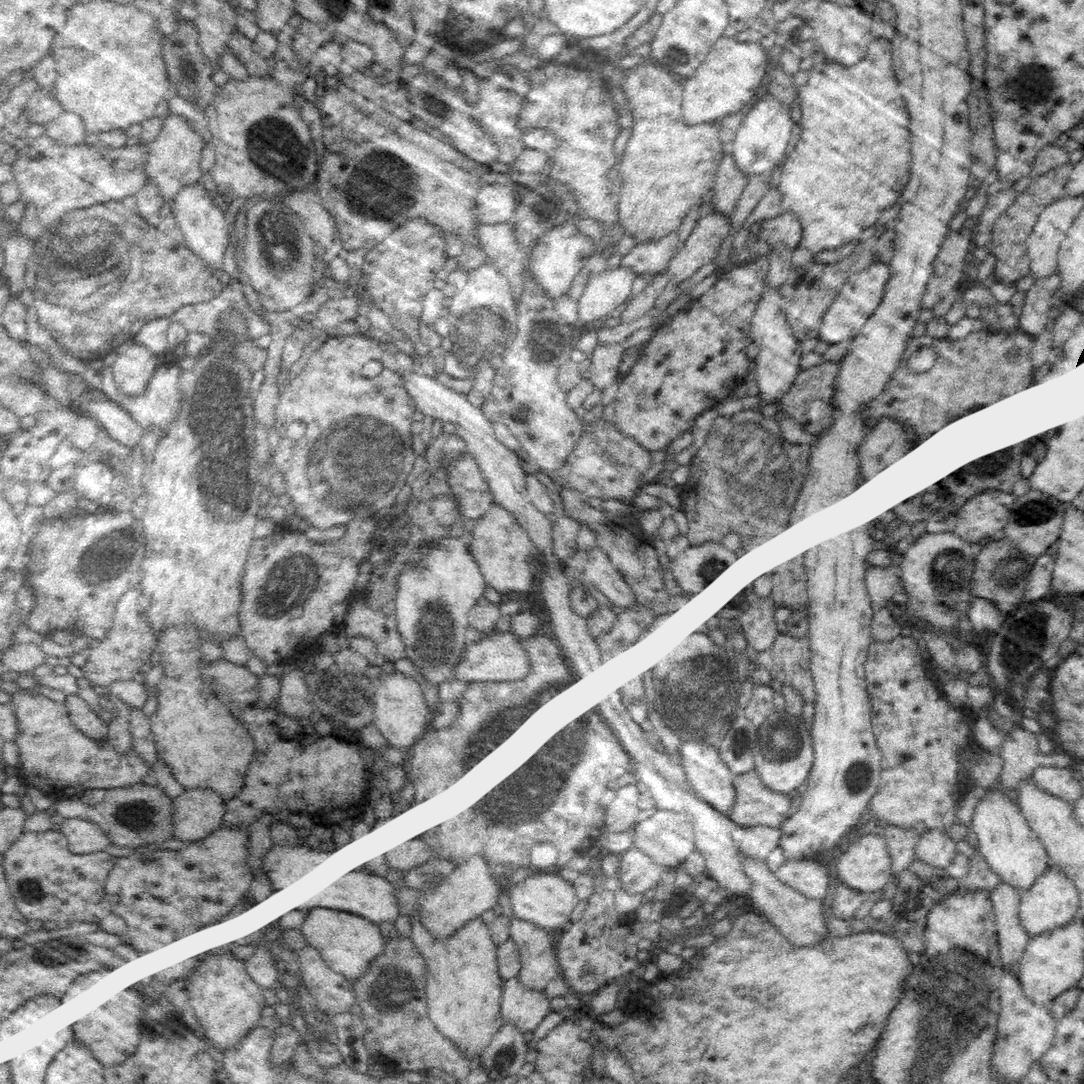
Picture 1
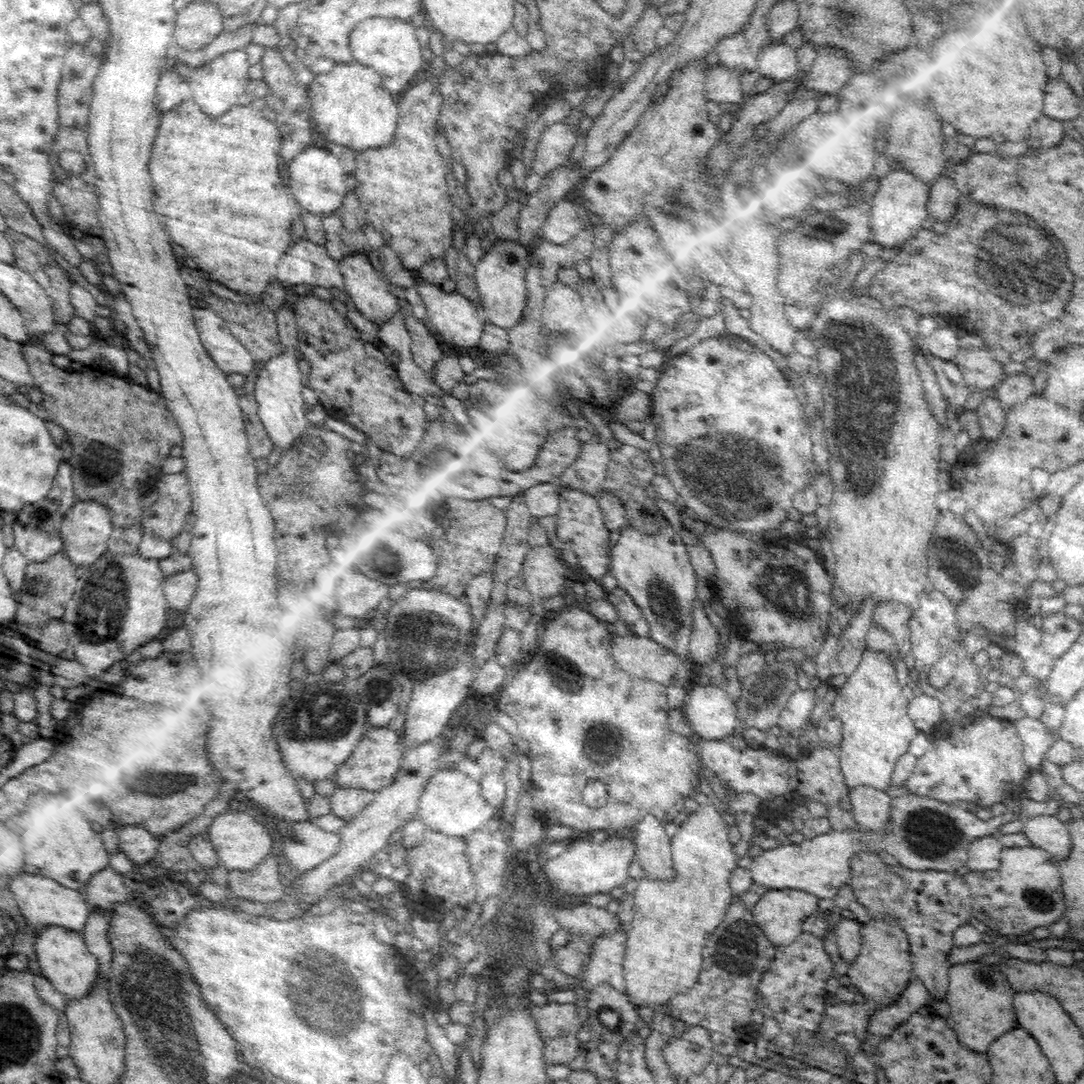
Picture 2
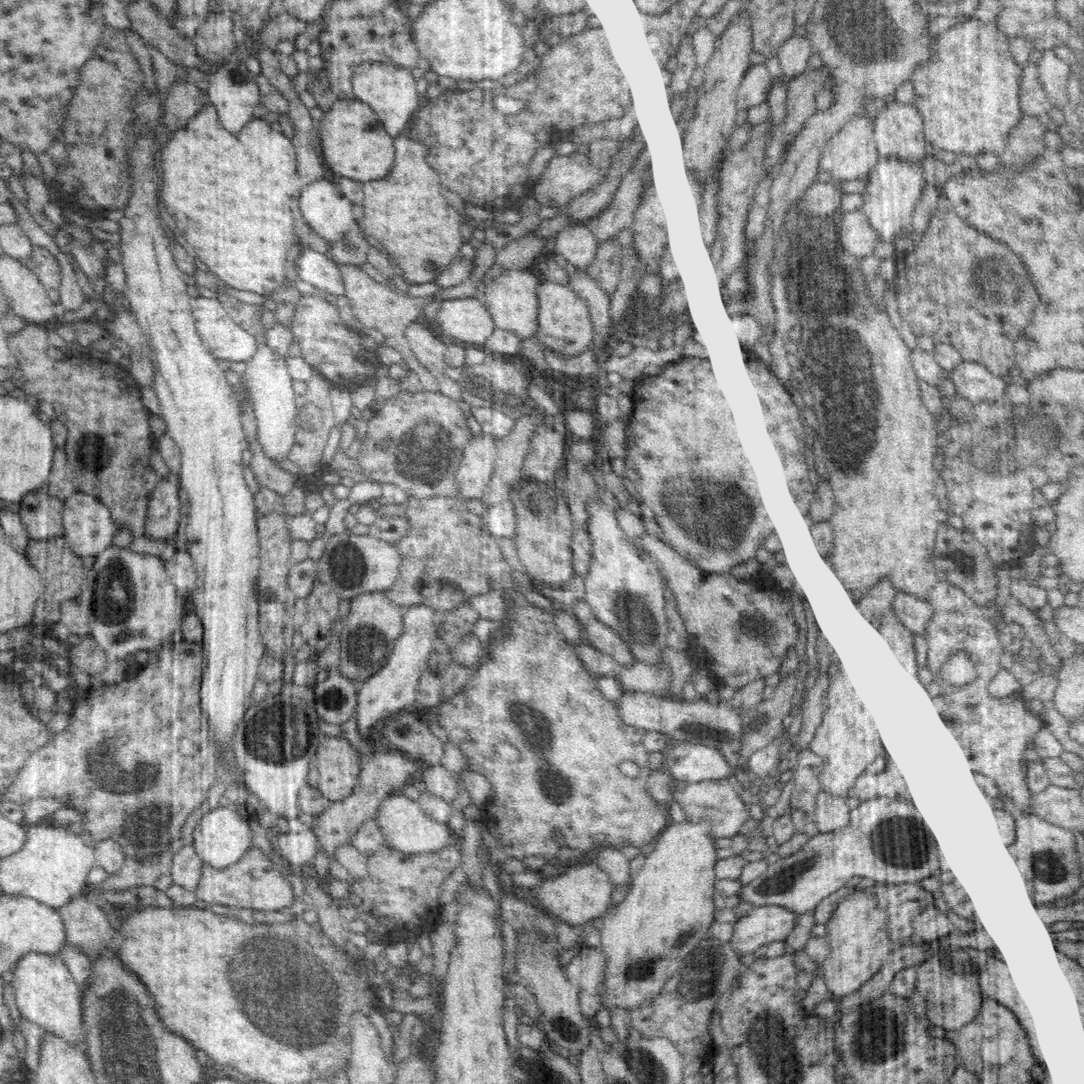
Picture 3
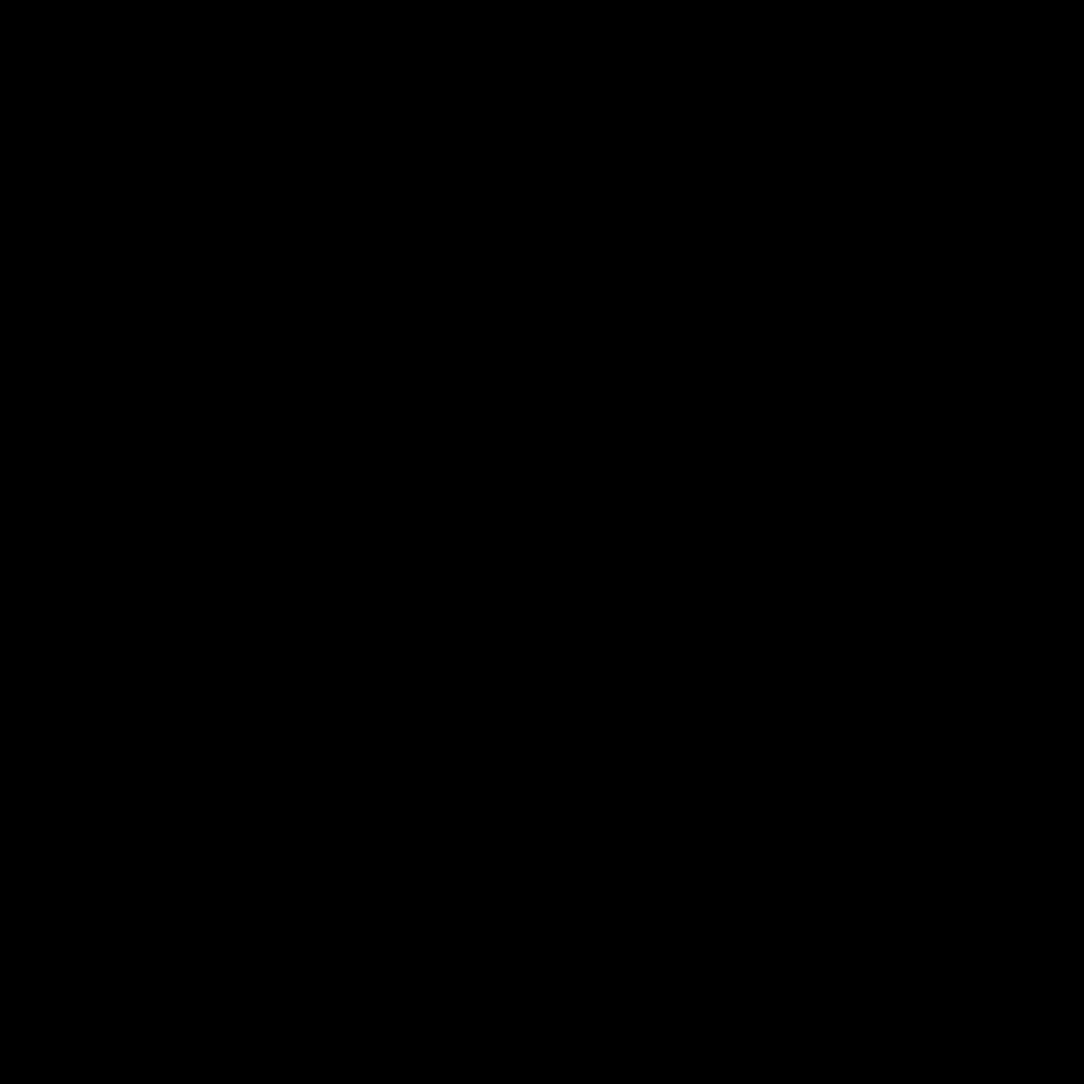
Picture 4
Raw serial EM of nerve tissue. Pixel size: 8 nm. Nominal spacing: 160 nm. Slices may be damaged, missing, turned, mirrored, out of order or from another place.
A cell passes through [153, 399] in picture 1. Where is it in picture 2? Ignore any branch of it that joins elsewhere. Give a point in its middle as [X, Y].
[953, 386]

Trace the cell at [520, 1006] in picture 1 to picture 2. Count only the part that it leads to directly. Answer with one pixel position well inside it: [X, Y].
[607, 963]

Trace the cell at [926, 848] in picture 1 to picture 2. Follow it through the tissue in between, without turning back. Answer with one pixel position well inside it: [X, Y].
[136, 845]

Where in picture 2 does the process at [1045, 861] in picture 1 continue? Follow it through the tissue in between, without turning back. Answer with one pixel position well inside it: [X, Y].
[65, 849]

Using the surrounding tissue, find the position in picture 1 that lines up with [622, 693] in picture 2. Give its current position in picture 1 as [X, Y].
[496, 703]

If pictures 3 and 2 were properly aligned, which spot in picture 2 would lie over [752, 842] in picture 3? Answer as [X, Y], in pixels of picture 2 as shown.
[778, 808]

